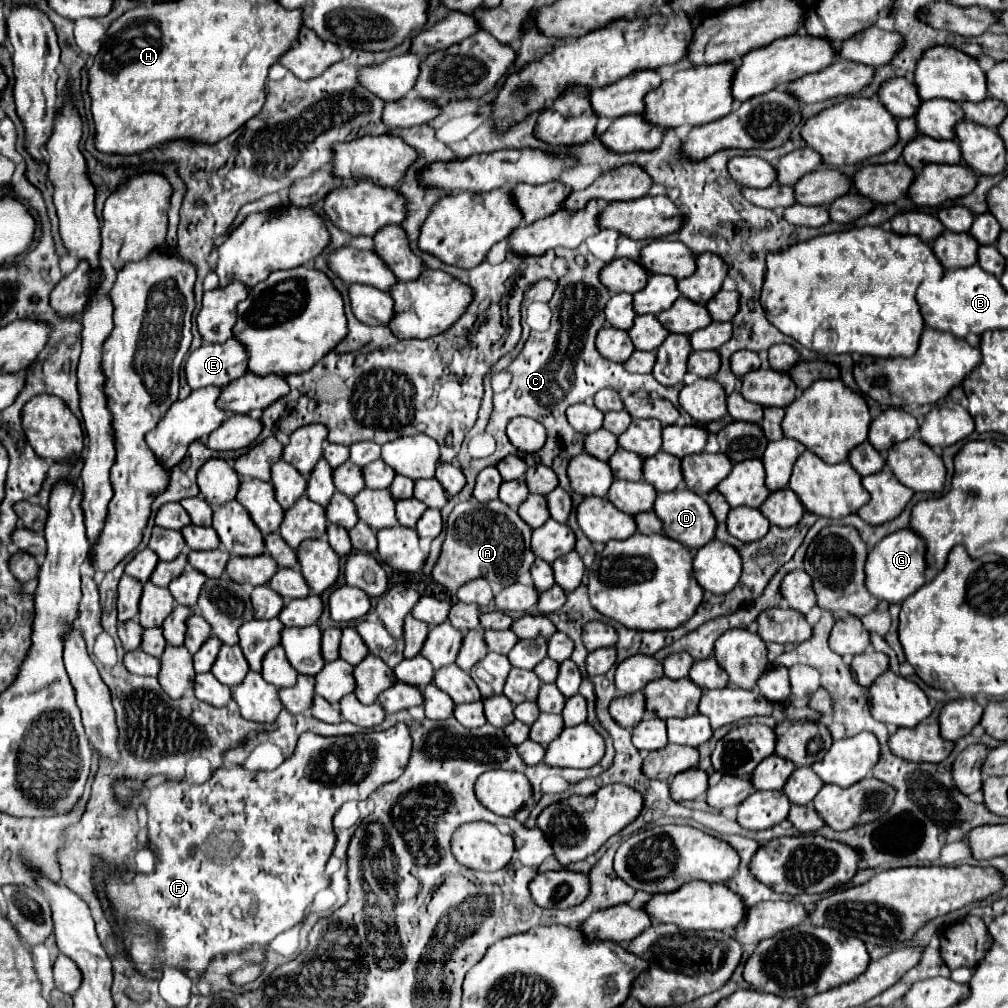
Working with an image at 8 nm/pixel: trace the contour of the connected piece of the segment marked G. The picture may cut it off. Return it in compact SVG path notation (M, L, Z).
M905 528L901 532L895 532L881 540L867 556L865 574L867 574L867 590L877 596L879 600L887 600L889 604L901 602L913 592L917 592L927 580L925 580L925 544L923 538L917 536L915 530Z

